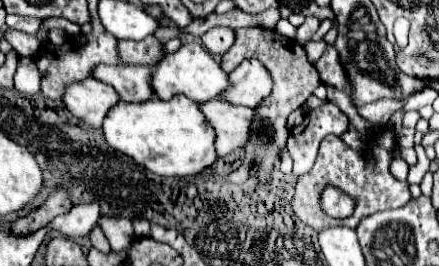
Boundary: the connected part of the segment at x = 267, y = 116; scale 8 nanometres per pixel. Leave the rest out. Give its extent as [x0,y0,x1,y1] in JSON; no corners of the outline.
[222,27,320,183]

